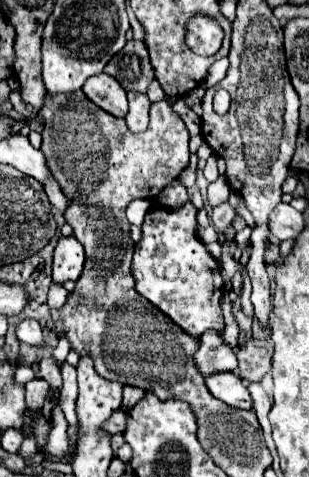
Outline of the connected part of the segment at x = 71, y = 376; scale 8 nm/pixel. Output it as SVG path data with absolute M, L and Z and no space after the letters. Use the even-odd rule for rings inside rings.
M65 362L63 370L61 370L61 376L63 376L63 388L61 388L61 398L59 398L59 406L67 418L69 424L77 424L77 414L75 414L75 402L77 402L77 374L75 374L75 368L69 366Z

